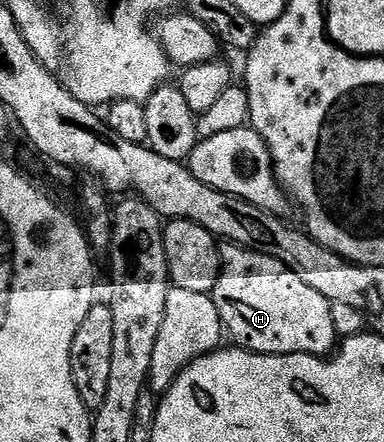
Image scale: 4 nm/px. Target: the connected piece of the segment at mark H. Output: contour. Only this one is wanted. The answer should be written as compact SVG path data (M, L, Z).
M224 244L220 246L220 275L218 276L218 284L211 292L214 304L218 308L220 318L224 321L224 329L233 338L237 347L252 350L256 354L314 354L317 356L328 356L337 349L338 339L334 332L334 319L330 316L330 308L332 303L326 300L326 296L322 296L319 292L314 292L314 288L310 288L303 280L298 280L298 276L294 276L294 272L290 272L286 268L286 264L282 264L278 260L274 260L265 254L259 254L253 250L245 250L242 246L233 246Z

